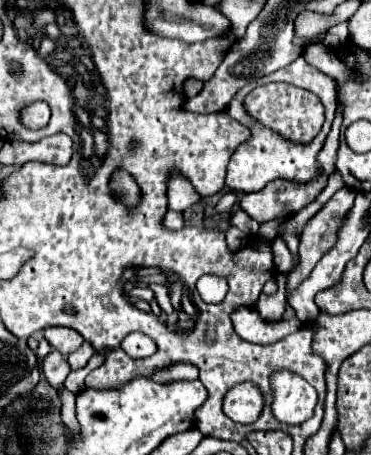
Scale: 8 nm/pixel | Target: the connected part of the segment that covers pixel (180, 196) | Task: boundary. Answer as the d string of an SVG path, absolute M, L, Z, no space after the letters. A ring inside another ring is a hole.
M173 171L169 177L167 199L169 199L169 209L185 211L193 203L197 203L201 199L201 195L195 193L195 187L191 185L189 179L185 179L179 171Z

